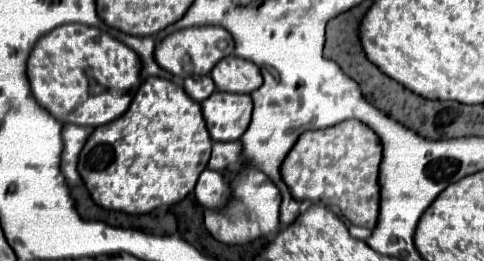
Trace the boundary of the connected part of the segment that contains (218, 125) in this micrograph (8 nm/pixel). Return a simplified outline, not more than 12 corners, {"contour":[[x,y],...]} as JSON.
{"contour":[[215,91],[201,109],[213,141],[249,127],[249,95]]}

